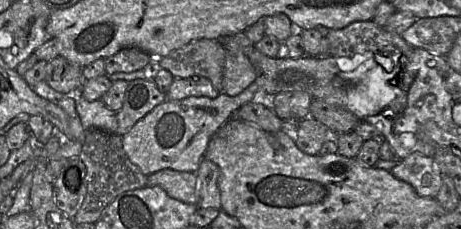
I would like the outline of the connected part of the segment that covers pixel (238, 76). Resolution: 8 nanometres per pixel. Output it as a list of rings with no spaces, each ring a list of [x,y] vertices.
[[[226,52],[223,70],[222,91],[236,96],[249,87],[257,78],[257,71],[249,58],[242,52]]]

